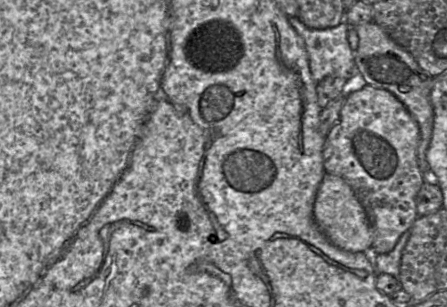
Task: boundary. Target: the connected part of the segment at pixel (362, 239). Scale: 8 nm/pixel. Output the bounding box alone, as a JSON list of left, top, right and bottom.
[313,173,373,252]

